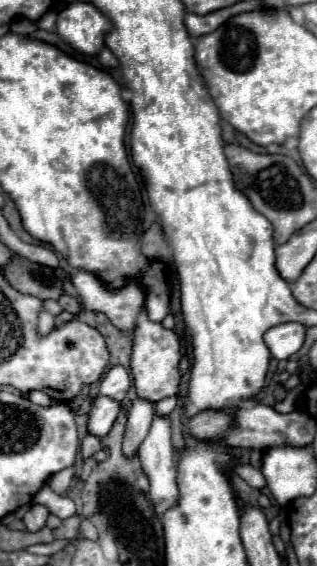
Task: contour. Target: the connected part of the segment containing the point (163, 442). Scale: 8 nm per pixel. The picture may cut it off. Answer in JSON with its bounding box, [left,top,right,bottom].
[138,417,178,517]

